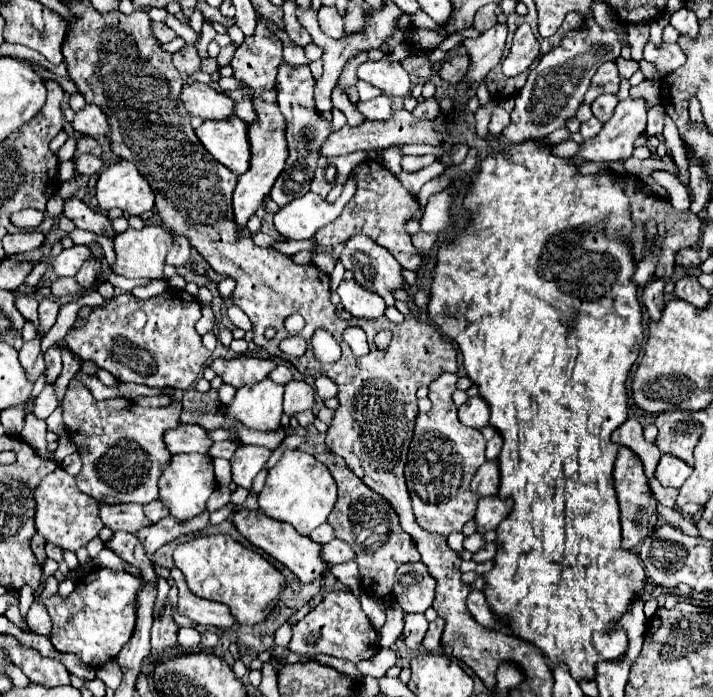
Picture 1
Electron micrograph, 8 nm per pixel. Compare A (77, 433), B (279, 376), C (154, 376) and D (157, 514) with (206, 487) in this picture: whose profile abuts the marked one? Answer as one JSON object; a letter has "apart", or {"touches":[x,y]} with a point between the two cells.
{"A":{"touches":[161,476]},"B":"apart","C":"apart","D":{"touches":[164,505]}}

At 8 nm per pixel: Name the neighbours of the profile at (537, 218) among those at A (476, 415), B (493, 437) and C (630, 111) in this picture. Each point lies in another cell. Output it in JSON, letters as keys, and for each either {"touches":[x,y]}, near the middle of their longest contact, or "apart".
{"A":{"touches":[488,406]},"B":{"touches":[500,434]},"C":{"touches":[616,171]}}

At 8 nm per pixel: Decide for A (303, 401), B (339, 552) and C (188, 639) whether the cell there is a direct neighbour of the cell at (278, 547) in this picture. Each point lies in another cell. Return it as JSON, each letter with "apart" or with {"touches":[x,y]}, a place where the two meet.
{"A":"apart","B":{"touches":[323,556]},"C":"apart"}

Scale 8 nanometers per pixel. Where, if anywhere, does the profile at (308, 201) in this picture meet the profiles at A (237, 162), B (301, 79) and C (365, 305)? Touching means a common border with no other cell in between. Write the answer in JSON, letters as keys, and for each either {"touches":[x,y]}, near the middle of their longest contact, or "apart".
{"A":"apart","B":{"touches":[295,197]},"C":"apart"}

